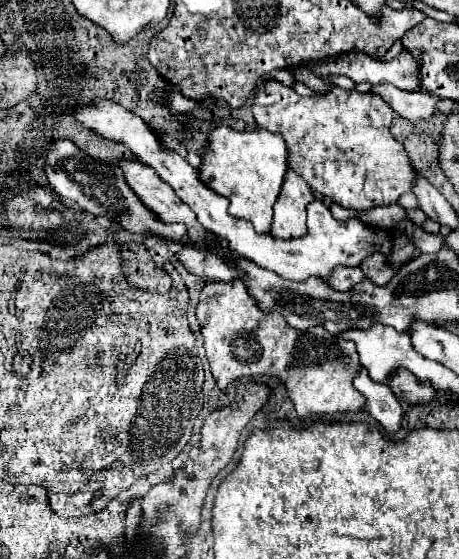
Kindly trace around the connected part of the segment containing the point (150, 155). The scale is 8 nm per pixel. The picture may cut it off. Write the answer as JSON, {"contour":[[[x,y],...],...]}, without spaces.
{"contour":[[[99,98],[89,106],[75,108],[73,118],[79,124],[83,124],[85,128],[99,134],[101,138],[107,138],[107,140],[113,140],[113,142],[127,146],[143,164],[151,166],[159,174],[161,180],[171,184],[175,194],[185,204],[189,204],[189,208],[193,208],[193,212],[197,214],[197,220],[209,232],[227,238],[231,250],[237,256],[245,256],[247,260],[253,260],[257,266],[267,268],[271,272],[277,272],[281,278],[299,280],[299,282],[307,280],[309,276],[325,278],[325,276],[329,276],[329,272],[337,264],[359,266],[361,260],[365,260],[367,256],[371,256],[375,252],[381,252],[381,254],[391,252],[393,234],[389,234],[387,230],[383,232],[379,228],[371,228],[357,218],[349,218],[345,222],[335,220],[323,200],[313,200],[307,206],[307,234],[303,238],[281,240],[281,238],[275,238],[271,234],[259,234],[259,232],[255,232],[255,228],[247,220],[237,220],[237,218],[229,216],[227,200],[223,196],[217,196],[211,188],[205,188],[197,176],[197,170],[193,166],[189,166],[187,160],[181,158],[177,152],[165,150],[165,146],[151,132],[151,128],[139,116],[125,110],[121,104]]]}

